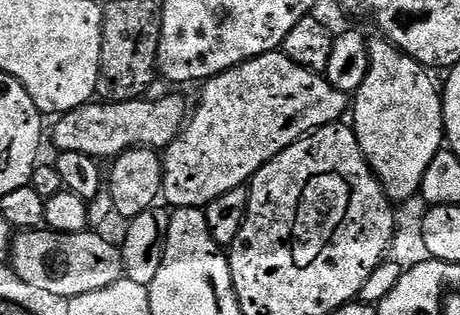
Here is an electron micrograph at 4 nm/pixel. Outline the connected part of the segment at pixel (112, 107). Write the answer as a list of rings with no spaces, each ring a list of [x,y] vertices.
[[[172,90],[169,96],[160,96],[157,100],[141,98],[138,100],[118,100],[115,102],[89,102],[76,108],[73,112],[63,113],[56,124],[56,129],[51,129],[50,140],[57,144],[60,152],[77,152],[97,158],[115,158],[122,155],[127,148],[155,148],[163,150],[173,144],[180,133],[184,131],[185,123],[190,115],[190,100],[179,96],[179,91]]]

